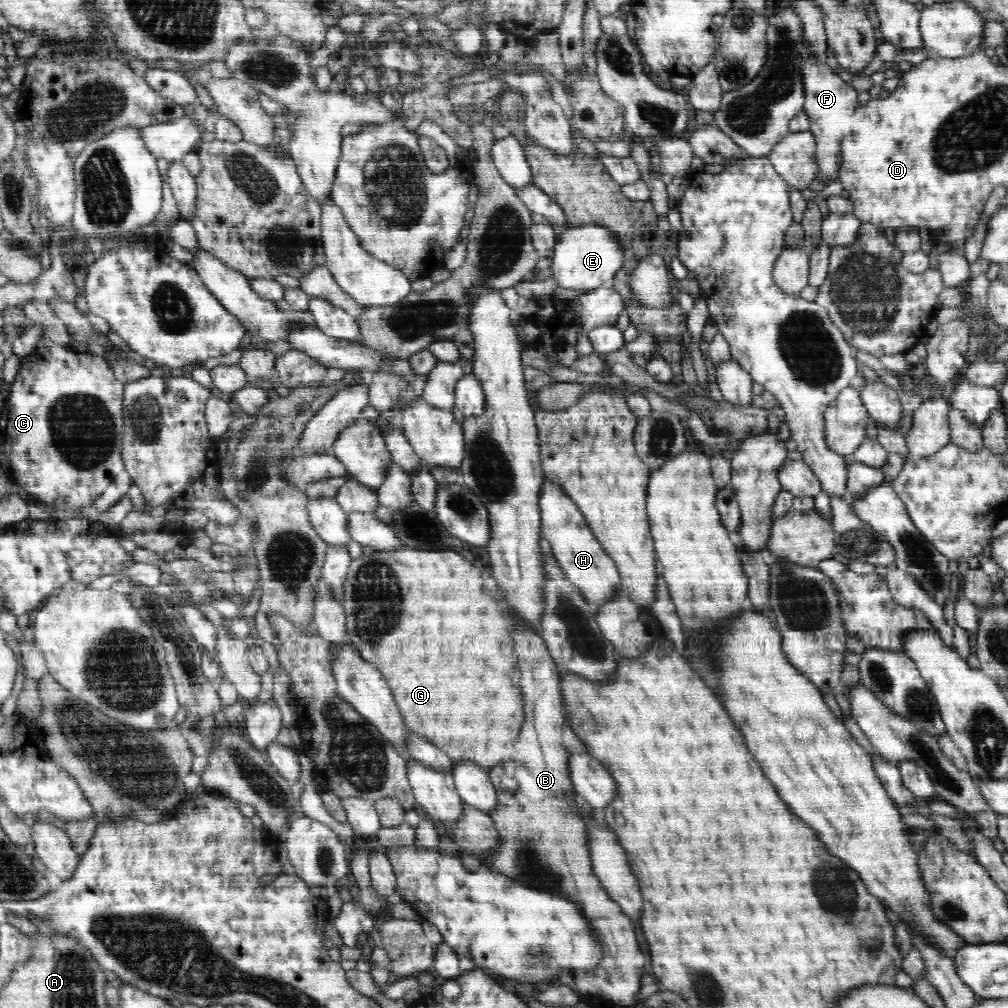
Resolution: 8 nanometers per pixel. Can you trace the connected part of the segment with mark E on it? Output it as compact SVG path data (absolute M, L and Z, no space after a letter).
M595 224L568 226L560 230L552 257L551 276L559 286L583 292L610 285L624 266L624 251L618 238L608 228Z

